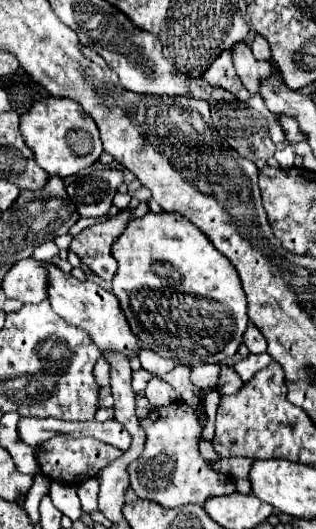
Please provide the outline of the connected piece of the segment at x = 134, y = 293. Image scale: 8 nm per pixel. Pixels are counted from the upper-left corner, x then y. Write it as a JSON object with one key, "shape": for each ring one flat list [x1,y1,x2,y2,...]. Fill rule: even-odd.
{"shape":[[148,213,128,223,124,233,112,243,112,255,118,261,118,273,112,279,112,291,120,301,132,333,142,341,142,347,152,349,164,359,172,359,176,365,188,367,202,363,220,365,236,355,242,335,248,327,246,297,242,293,240,277,234,265,196,225,178,213],[162,297,166,297,168,305,158,307,156,303]]}

